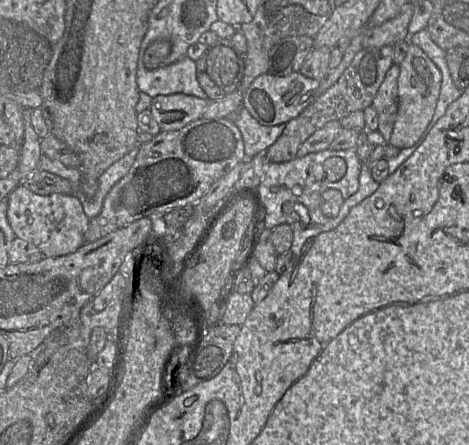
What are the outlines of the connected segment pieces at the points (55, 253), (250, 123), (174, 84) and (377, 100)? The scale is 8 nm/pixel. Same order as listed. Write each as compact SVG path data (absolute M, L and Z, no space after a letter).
M18 185L7 197L7 219L16 237L35 245L44 257L54 258L76 252L84 243L90 220L81 201L73 196L53 193L41 196Z
M243 106L234 118L229 119L233 120L242 134L247 158L264 154L279 138L285 127L283 124L274 126L262 125Z
M143 56L138 58L137 86L140 91L136 112L150 110L152 100L158 95L182 93L208 99L201 88L196 74L196 62L185 56L179 61L155 70L147 70Z
M393 63L372 102L378 115L378 132L389 144L398 109L398 77L400 67Z

